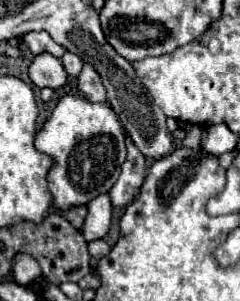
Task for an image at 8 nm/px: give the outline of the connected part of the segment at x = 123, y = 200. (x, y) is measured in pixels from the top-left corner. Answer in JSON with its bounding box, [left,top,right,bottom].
[108,134,146,208]

